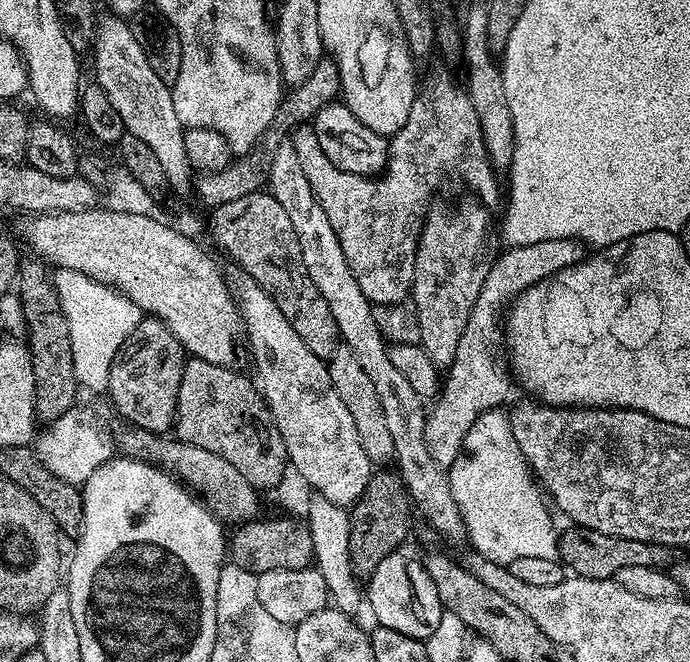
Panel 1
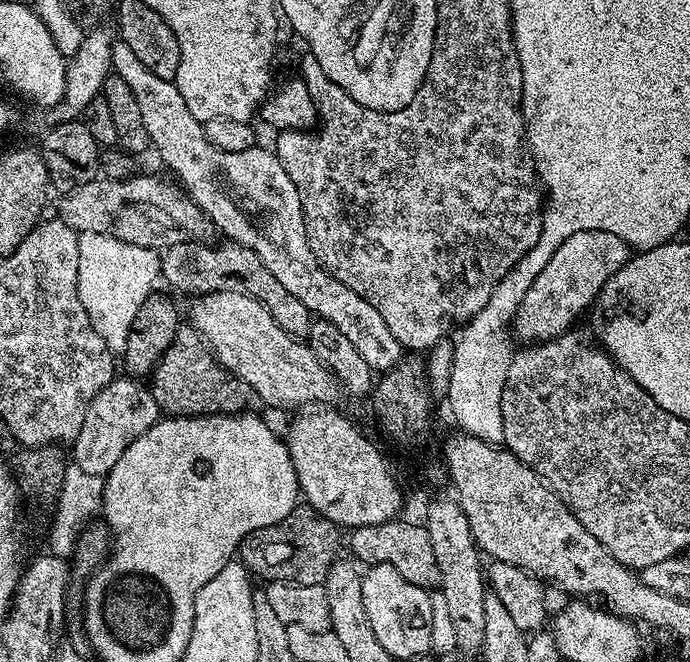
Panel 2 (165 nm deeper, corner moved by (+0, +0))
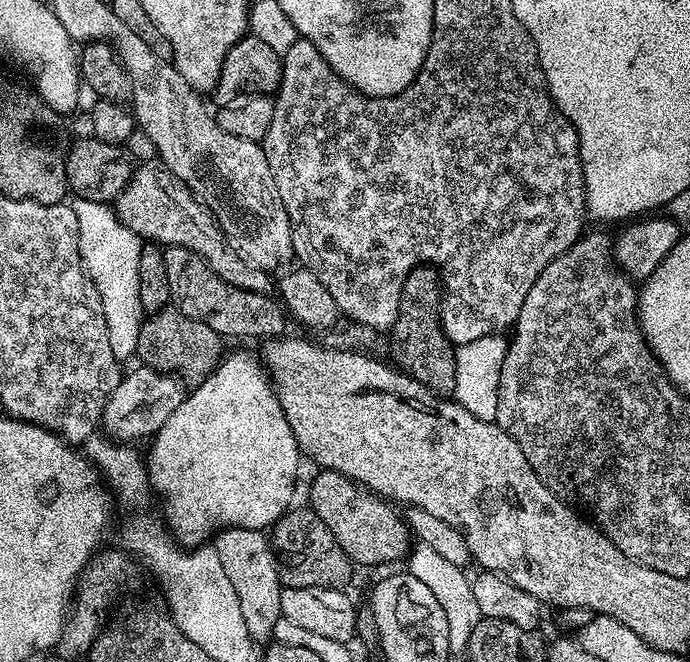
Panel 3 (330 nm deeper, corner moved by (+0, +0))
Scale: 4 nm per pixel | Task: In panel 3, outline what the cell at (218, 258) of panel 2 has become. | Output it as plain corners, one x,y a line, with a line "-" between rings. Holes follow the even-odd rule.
185,248
163,249
164,261
166,262
166,275
170,282
171,303
186,318
194,318
194,322
206,322
210,330
214,330
219,336
231,338
231,336
260,336
259,338
280,338
285,335
284,320
286,312
275,299
271,300
271,295
262,292
251,292
242,288
235,288
218,278
212,269
205,264
204,260
198,255

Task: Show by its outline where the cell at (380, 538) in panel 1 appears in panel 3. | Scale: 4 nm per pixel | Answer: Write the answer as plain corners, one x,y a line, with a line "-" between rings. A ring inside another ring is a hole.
421,266
410,270
400,291
398,318
390,329
392,336
391,363
410,378
422,382
441,398
448,398
456,390
456,348
448,340
440,324
440,273
435,267

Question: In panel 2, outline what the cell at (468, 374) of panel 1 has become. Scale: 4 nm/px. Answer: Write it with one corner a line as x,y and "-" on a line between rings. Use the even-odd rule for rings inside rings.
578,230
578,234
570,234
570,238
566,238
566,242
562,242
562,246
558,246
558,250
554,250
546,270
542,270
542,274
538,274
538,278
534,278
530,290
526,290
526,298
522,298
511,323
515,335
517,332
524,342
539,342
552,340
569,331
575,325
572,323
575,322
576,316
582,315
591,303
593,305
597,301
606,282
610,278
614,278
614,274
618,274
618,270
622,270
622,266
629,259
628,244
622,242
622,238
618,238
618,234
606,234
606,230

